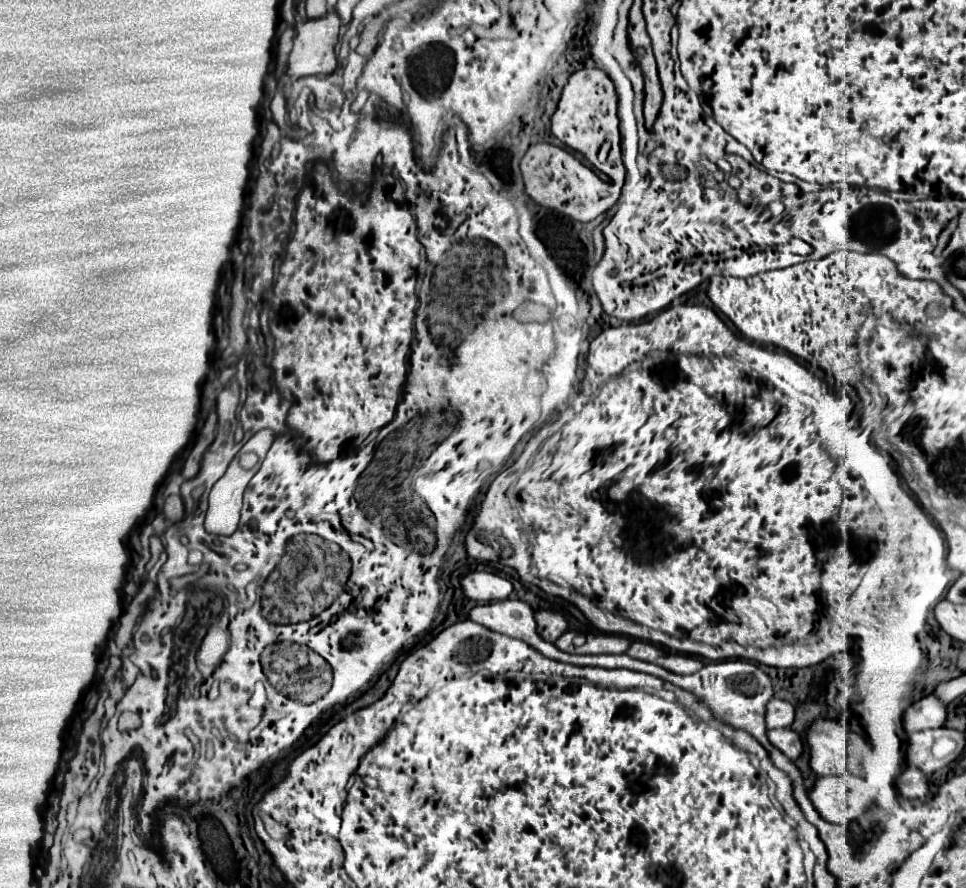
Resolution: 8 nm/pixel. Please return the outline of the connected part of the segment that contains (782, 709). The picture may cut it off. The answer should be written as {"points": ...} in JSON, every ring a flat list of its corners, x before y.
{"points":[[772,698,766,704,766,728,786,728,794,720,794,708,788,706,788,702]]}

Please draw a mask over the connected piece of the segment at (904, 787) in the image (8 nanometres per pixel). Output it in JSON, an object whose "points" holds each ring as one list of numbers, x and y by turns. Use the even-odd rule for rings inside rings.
{"points":[[906,768,898,778,898,790,906,798,920,798,924,800,928,794,928,780,926,774,918,768]]}

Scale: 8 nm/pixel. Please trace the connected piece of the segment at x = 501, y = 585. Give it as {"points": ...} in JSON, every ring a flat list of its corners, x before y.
{"points":[[470,572,460,578,462,594,474,602,492,602,504,600,512,592,512,584,490,572]]}

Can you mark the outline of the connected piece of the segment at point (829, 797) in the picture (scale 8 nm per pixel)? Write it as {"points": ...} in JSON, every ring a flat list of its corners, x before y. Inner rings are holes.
{"points":[[815,776,808,798,826,822,846,826,848,822,860,818,876,798,876,790,872,790,860,776]]}

